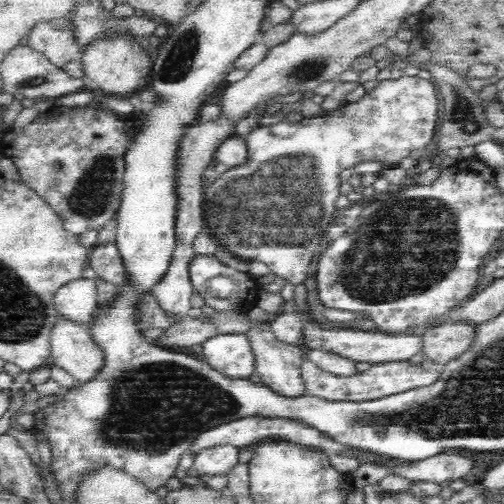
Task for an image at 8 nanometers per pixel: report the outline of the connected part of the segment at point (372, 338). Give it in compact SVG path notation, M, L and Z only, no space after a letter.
M304 324L301 346L303 348L320 348L332 352L348 360L357 362L370 362L378 364L383 362L408 361L412 356L422 350L422 337L420 333L406 332L406 334L382 334L382 331L362 332L362 330L322 330L321 324Z

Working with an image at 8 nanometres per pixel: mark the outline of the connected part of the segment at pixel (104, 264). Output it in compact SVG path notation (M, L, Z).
M114 242L97 243L90 249L88 265L96 272L97 278L102 278L119 288L127 286L127 272L122 257Z

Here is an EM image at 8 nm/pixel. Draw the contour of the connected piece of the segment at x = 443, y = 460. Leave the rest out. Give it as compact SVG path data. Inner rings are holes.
M438 454L416 463L394 466L396 474L415 482L426 482L441 486L449 481L463 479L475 468L474 460L460 454Z

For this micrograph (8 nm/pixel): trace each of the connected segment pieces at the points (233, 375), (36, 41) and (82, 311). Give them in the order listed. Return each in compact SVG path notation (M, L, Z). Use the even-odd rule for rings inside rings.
M218 334L201 344L198 348L205 355L205 361L218 372L231 379L248 380L255 371L254 353L250 350L250 341L245 334Z
M66 17L39 23L32 28L29 37L28 45L58 68L63 69L72 60L81 60L82 51L74 37L74 25Z
M80 277L63 284L53 301L60 315L76 322L89 322L90 327L97 308L97 296L96 281Z

